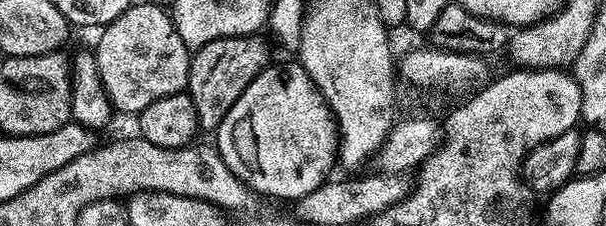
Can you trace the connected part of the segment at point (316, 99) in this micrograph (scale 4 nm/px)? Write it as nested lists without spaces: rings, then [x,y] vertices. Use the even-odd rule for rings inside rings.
[[[300,63],[293,65],[266,65],[249,84],[247,91],[235,99],[231,111],[215,131],[215,148],[223,163],[227,163],[234,175],[250,190],[257,193],[293,193],[300,195],[315,191],[315,187],[324,185],[333,169],[333,160],[339,157],[339,130],[329,104],[323,99],[315,83],[307,75]]]

